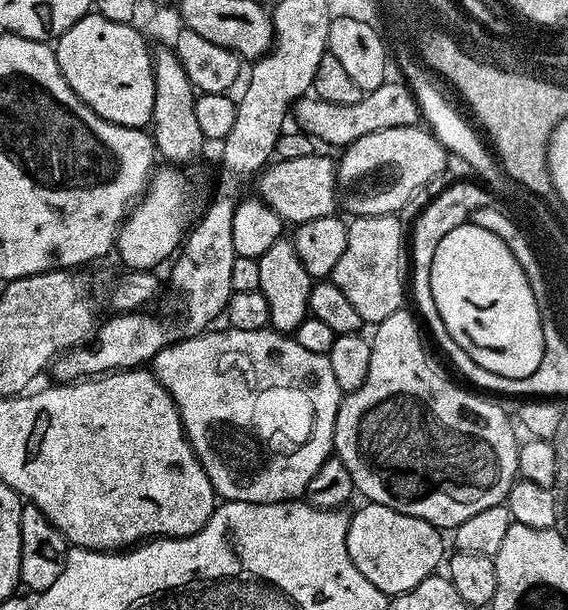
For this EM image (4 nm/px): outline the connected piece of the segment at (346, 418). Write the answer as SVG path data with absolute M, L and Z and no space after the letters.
M399 309L387 316L387 320L376 323L374 330L377 331L371 334L373 351L367 380L363 380L363 388L345 394L337 409L333 429L335 457L351 472L354 491L365 500L427 520L427 524L438 528L456 528L463 520L475 516L475 512L495 508L508 499L509 489L519 478L518 431L511 418L509 423L503 407L488 402L485 399L488 397L472 389L464 390L448 382L429 363L417 331L418 319L407 311Z

